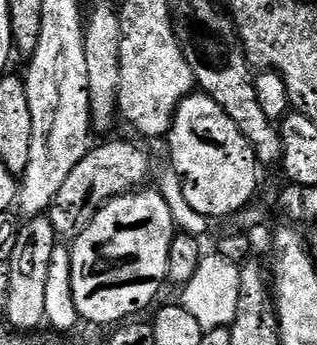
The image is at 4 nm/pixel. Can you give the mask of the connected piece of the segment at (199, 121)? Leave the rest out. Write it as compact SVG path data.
M202 93L187 95L175 110L175 119L165 136L165 142L171 150L170 170L175 171L181 181L181 193L185 193L185 201L189 201L189 205L209 221L226 220L256 198L254 195L259 191L261 164L255 158L255 150L249 145L249 141L245 141L241 129L233 125L229 113L225 113L225 109L217 105L217 101Z

